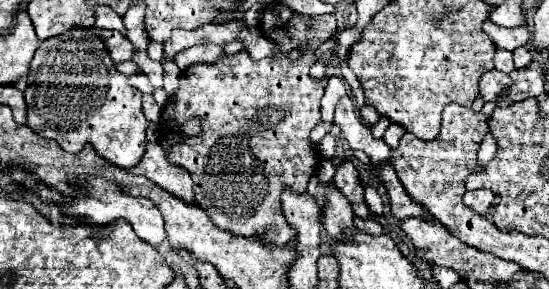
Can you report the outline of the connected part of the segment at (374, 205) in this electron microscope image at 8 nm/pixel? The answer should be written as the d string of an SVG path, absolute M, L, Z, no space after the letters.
M373 184L365 186L365 202L373 210L373 214L383 214L383 200Z

